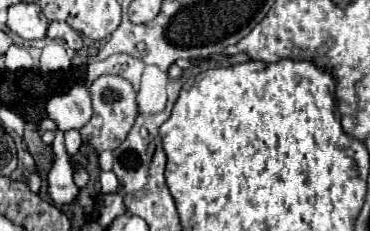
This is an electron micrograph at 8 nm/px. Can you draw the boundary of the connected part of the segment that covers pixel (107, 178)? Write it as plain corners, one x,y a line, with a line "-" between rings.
103,171
99,181
101,181
101,191
117,191
119,189
119,179
113,171

